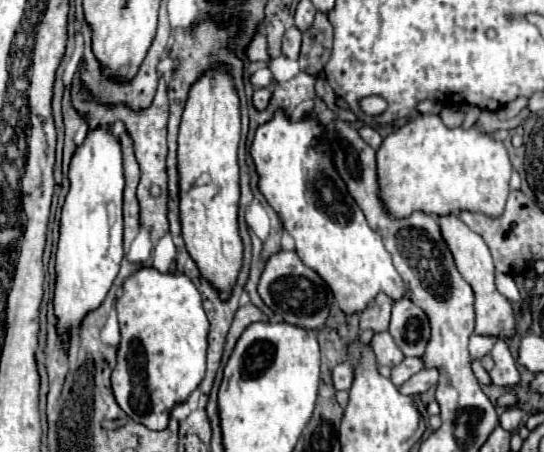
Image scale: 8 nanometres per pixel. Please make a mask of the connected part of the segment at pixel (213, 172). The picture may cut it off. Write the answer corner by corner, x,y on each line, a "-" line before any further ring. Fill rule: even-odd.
225,69
201,77
189,91
179,129
179,217
185,247
203,279
217,289
219,299
229,299
241,265
243,241
239,237
239,165
237,145
241,135
239,97

